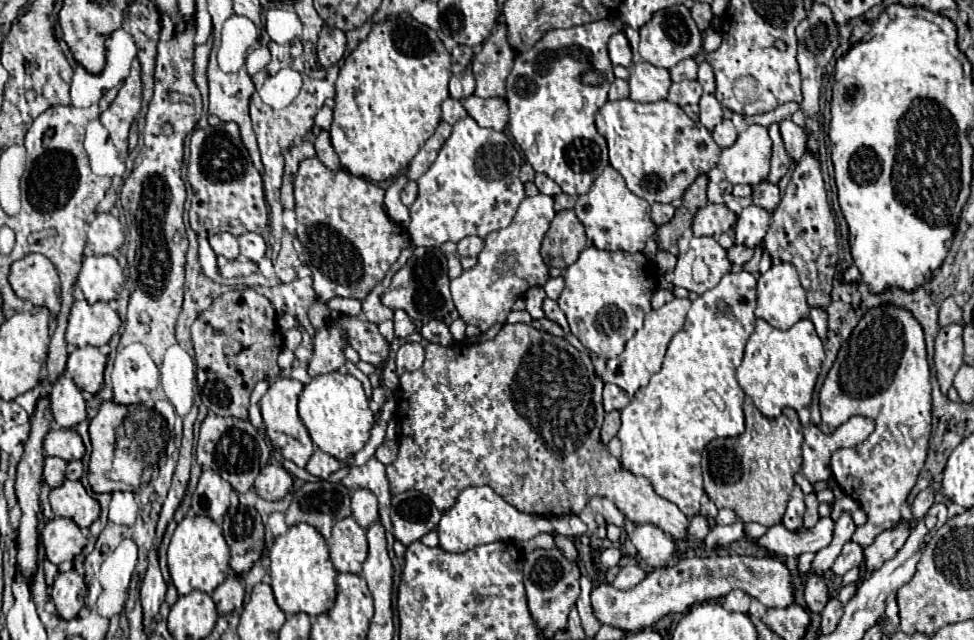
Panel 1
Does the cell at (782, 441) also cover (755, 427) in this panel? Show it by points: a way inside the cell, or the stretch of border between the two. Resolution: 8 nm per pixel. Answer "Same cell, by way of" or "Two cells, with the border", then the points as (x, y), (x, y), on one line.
Same cell, by way of (766, 438)

